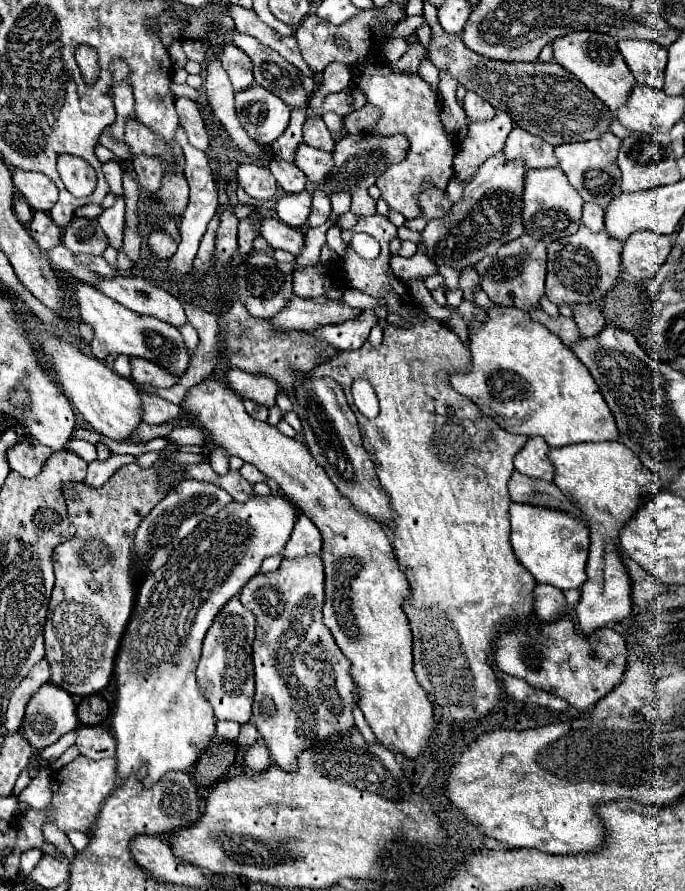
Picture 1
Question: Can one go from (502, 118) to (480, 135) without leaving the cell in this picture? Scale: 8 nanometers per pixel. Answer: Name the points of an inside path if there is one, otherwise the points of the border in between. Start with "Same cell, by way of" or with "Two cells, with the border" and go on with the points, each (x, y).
Same cell, by way of (491, 129)

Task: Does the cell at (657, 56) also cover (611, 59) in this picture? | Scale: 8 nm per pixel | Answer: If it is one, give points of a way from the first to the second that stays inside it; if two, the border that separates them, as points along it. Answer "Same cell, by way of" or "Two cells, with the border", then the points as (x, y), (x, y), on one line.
Two cells, with the border (617, 40), (618, 49), (620, 50), (622, 57), (624, 57), (625, 62), (628, 64), (630, 71), (634, 74), (637, 84)

